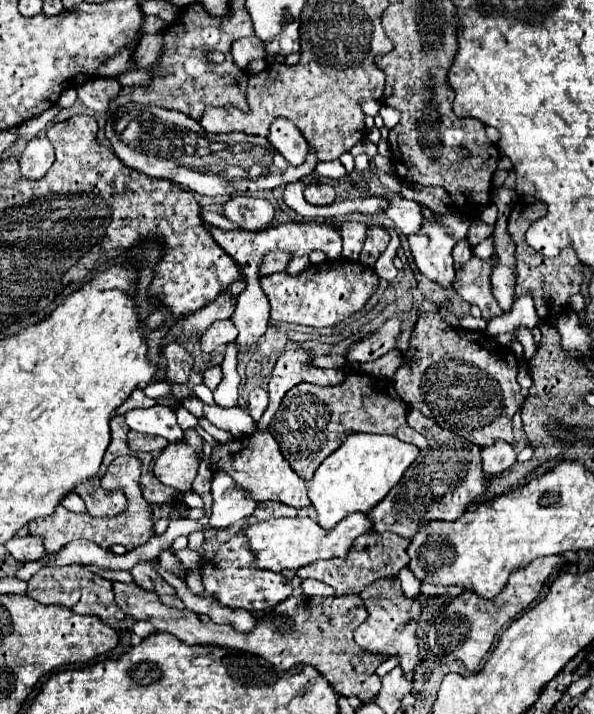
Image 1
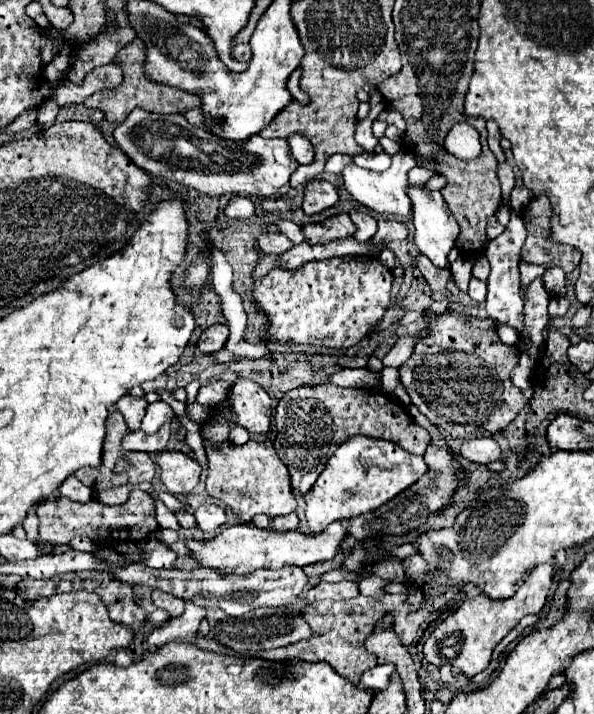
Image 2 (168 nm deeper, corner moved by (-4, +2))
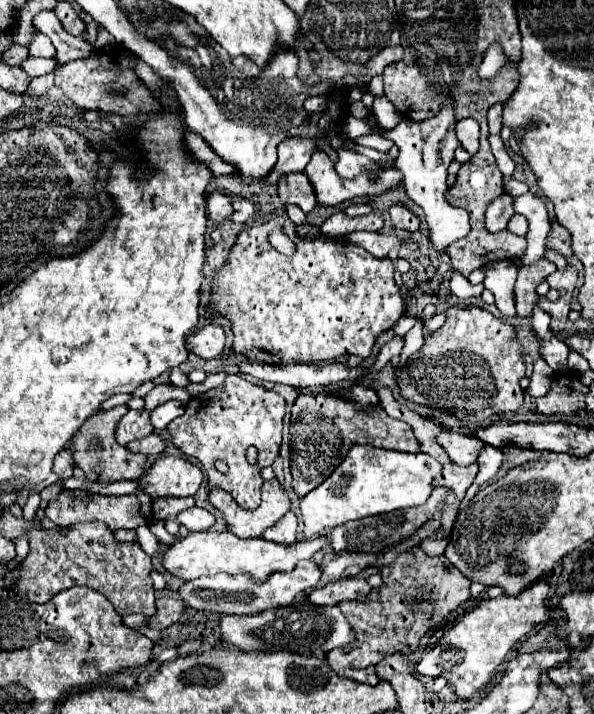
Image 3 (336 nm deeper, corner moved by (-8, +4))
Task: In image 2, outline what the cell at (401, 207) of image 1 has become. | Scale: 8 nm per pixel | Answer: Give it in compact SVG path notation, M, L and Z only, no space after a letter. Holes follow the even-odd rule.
M402 148L398 154L394 154L392 156L392 166L384 172L372 172L372 170L364 170L356 164L350 164L342 170L344 188L348 190L348 194L354 200L358 200L360 204L368 206L374 212L394 214L394 216L410 216L412 214L412 202L406 194L406 174L414 166L418 166L418 160L416 160L416 154L408 148Z

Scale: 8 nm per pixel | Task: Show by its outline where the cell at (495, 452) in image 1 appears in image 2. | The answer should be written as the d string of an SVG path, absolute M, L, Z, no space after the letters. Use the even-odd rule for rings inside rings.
M482 436L482 438L466 440L458 448L458 454L466 460L472 460L478 464L488 464L488 462L500 460L500 446L492 436Z

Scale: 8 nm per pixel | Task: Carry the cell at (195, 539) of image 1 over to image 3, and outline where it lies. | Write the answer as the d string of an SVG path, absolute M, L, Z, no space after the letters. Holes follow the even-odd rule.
M192 496L188 498L156 498L152 504L154 516L158 520L168 520L168 518L176 518L182 510L195 506L195 500Z

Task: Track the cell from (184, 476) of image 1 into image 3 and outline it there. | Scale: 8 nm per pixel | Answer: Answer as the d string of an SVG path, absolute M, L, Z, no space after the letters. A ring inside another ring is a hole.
M164 456L164 458L158 458L154 462L154 466L138 482L144 486L144 492L154 494L154 498L158 498L158 496L194 496L202 478L204 478L202 470L198 466L194 466L192 462L188 462L186 458Z

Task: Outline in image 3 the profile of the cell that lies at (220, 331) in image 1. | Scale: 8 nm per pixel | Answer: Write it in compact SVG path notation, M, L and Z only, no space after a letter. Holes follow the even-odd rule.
M218 324L204 326L188 336L188 350L200 358L216 358L224 348L224 330Z

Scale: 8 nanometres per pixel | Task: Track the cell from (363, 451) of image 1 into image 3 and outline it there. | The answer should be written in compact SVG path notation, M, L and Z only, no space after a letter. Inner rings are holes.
M356 444L346 454L344 462L326 478L326 482L300 500L304 536L316 538L350 520L424 504L434 490L432 482L440 470L442 464L424 452L408 454Z

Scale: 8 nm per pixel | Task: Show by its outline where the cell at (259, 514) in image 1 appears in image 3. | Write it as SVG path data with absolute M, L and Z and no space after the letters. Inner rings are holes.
M288 512L274 526L266 528L262 538L272 540L272 542L280 542L280 544L292 544L292 542L296 542L296 530L298 530L296 514Z

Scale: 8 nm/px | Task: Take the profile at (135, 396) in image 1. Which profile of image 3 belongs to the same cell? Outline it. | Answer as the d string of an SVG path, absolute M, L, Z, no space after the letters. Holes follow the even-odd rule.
M130 408L122 416L122 420L120 420L118 428L116 428L116 440L126 446L132 440L138 440L138 438L148 436L152 430L154 428L150 424L150 412L144 410L144 408L142 410L132 410Z

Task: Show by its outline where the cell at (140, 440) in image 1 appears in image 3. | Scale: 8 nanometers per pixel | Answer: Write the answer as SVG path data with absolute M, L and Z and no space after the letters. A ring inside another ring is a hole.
M152 432L152 434L148 434L146 438L140 438L140 440L132 440L130 444L128 444L128 450L132 450L132 452L140 452L140 454L146 454L146 456L156 456L156 454L162 454L164 452L164 440L162 440L162 436L160 434L156 434L156 432Z

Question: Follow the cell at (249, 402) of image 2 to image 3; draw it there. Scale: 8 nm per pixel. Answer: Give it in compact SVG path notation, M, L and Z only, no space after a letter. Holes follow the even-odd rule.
M232 374L222 386L192 398L186 404L186 412L172 420L168 430L176 448L202 462L208 474L208 488L222 486L236 498L236 502L240 502L240 506L256 508L260 504L262 478L258 468L246 462L246 448L254 444L258 448L258 466L270 466L280 450L282 418L284 398L280 394ZM216 460L224 460L228 464L228 474L220 474L216 470Z

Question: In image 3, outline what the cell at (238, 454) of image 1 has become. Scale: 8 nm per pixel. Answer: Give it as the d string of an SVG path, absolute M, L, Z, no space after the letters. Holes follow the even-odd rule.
M276 476L262 484L262 502L256 510L244 510L232 498L232 494L222 490L220 486L210 490L210 502L224 512L228 530L242 538L262 536L262 532L272 526L280 516L284 516L292 504Z

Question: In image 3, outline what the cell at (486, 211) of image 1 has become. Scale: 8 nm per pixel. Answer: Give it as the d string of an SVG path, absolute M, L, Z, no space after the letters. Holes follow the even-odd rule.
M514 214L512 220L508 222L508 230L514 232L514 234L518 234L518 236L526 236L526 232L528 232L528 222L526 222L526 218L520 216L520 214Z

